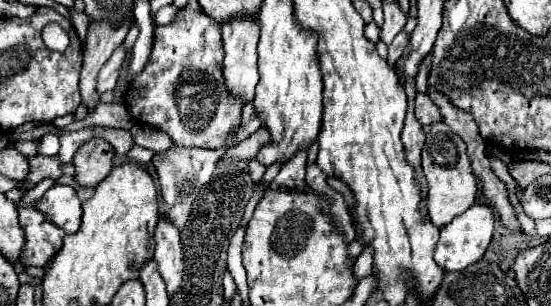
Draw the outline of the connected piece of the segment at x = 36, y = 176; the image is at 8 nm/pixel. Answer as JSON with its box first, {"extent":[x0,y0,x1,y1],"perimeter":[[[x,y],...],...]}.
{"extent":[22,155,62,193],"perimeter":[[[34,155],[30,161],[30,173],[22,185],[22,193],[30,191],[32,187],[36,187],[42,179],[52,177],[58,179],[62,175],[62,165],[58,163],[58,157],[42,157],[42,155]]]}

